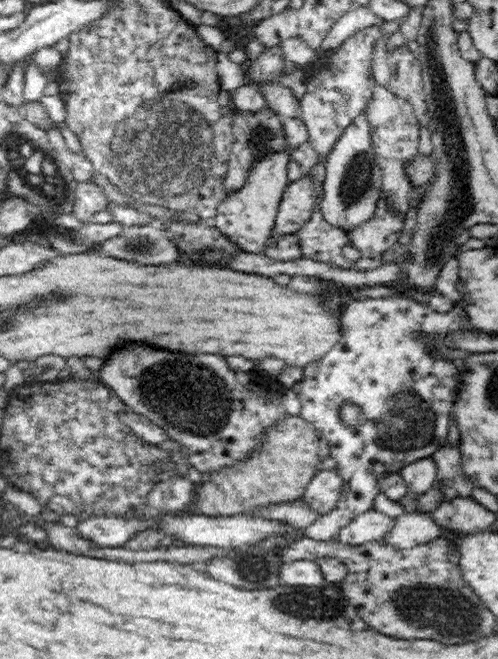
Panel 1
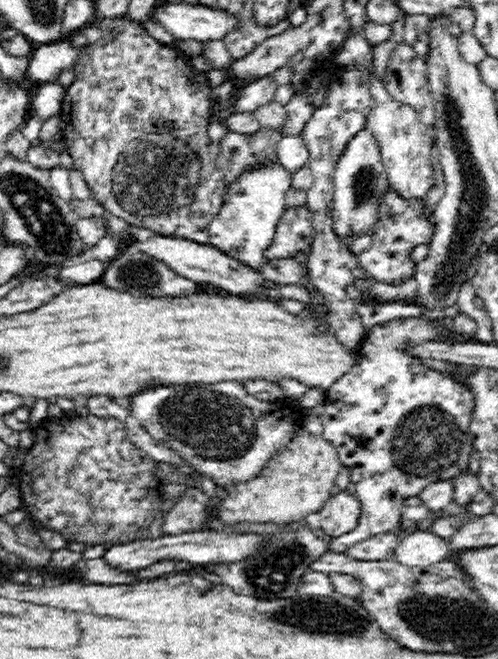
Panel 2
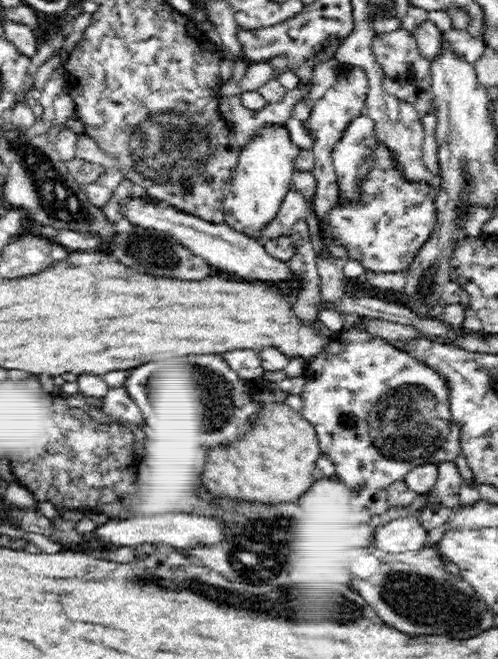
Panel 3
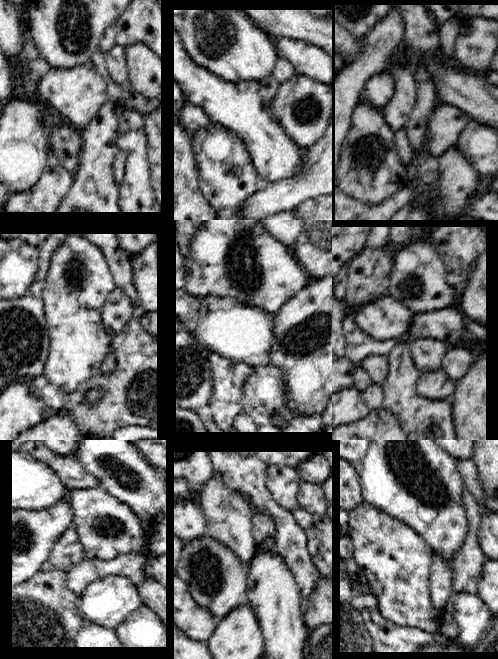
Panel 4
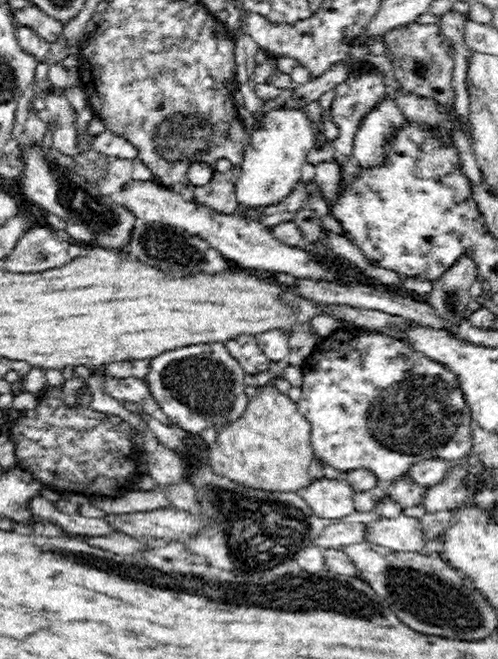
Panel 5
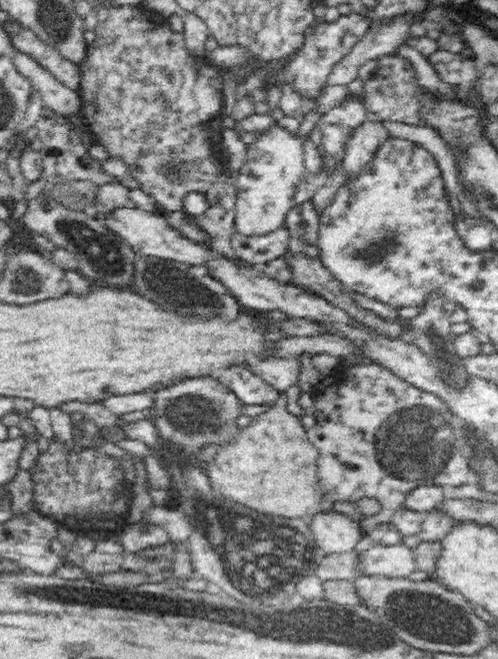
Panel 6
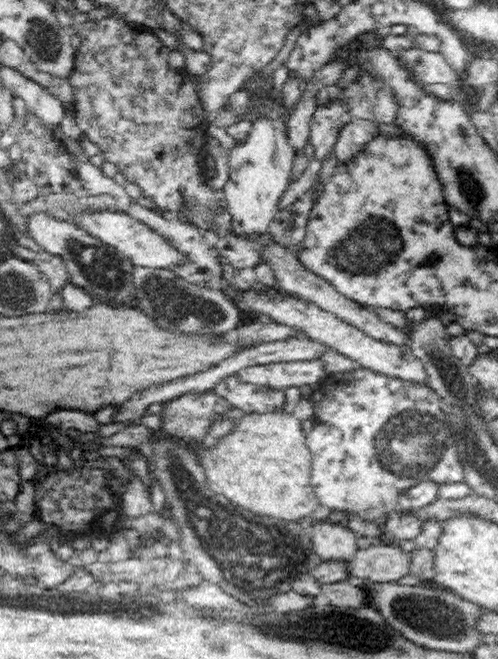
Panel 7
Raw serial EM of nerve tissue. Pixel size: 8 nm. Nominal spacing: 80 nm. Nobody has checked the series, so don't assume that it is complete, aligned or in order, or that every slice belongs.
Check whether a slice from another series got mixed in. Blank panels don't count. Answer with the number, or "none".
4

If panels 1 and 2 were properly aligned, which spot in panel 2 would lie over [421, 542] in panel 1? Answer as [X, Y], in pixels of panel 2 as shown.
[436, 558]

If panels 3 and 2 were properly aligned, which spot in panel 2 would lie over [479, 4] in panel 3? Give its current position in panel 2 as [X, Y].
[479, 6]

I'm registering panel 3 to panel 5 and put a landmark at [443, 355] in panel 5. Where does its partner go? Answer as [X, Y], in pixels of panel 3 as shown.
[427, 361]

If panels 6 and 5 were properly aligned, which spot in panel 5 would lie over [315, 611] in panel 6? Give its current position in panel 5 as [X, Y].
[317, 580]

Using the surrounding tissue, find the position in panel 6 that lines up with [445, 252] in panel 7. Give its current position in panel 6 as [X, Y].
[457, 254]

